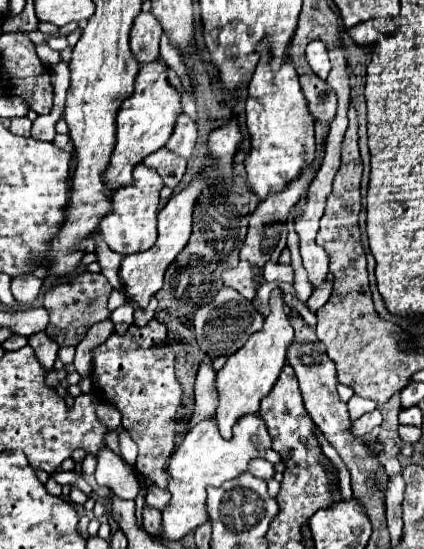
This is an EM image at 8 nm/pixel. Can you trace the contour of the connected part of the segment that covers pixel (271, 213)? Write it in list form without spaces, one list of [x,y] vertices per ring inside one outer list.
[[[313,166],[305,168],[305,172],[297,180],[293,180],[285,190],[281,190],[277,194],[269,194],[269,198],[259,202],[257,210],[253,212],[253,216],[249,220],[249,232],[247,232],[245,244],[241,248],[241,260],[247,260],[247,262],[253,264],[255,276],[263,274],[263,268],[265,268],[267,262],[277,262],[279,260],[279,254],[285,248],[285,238],[287,238],[287,214],[299,202],[303,190],[309,186],[313,176],[315,176]]]

